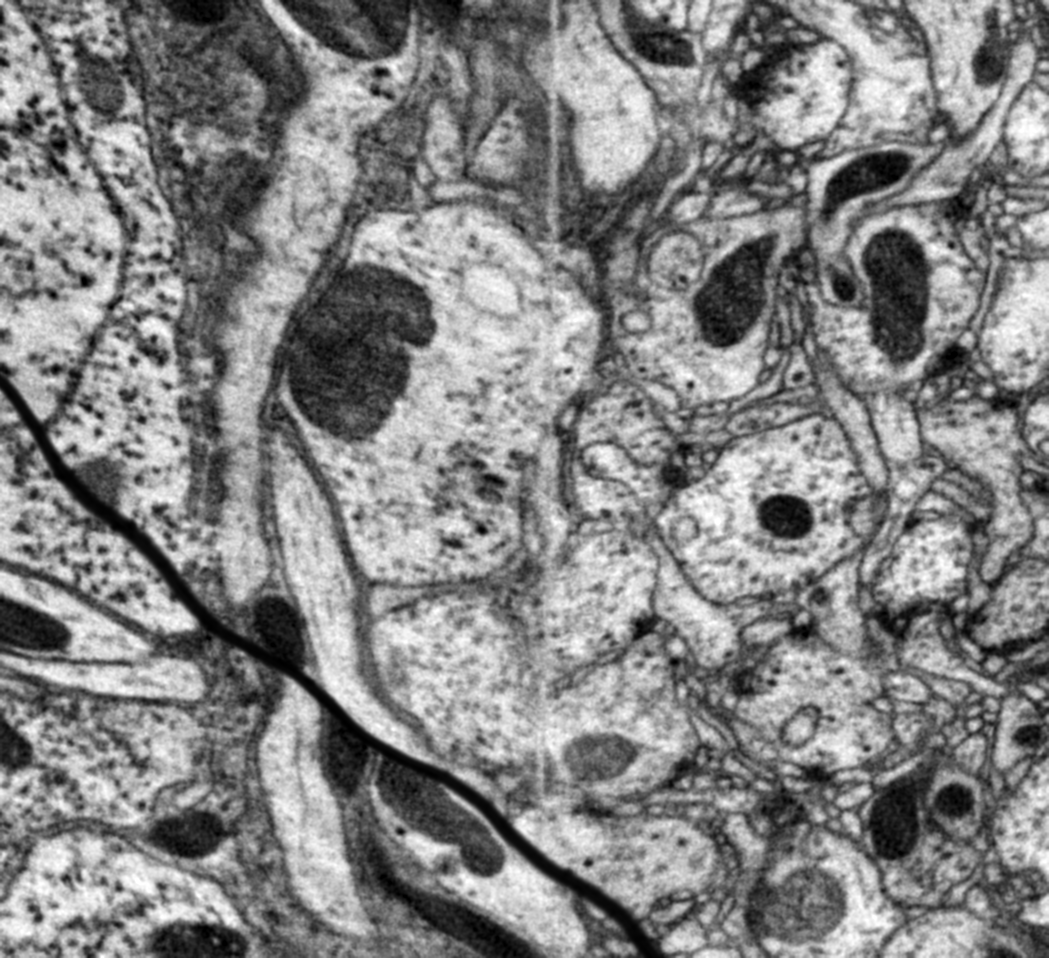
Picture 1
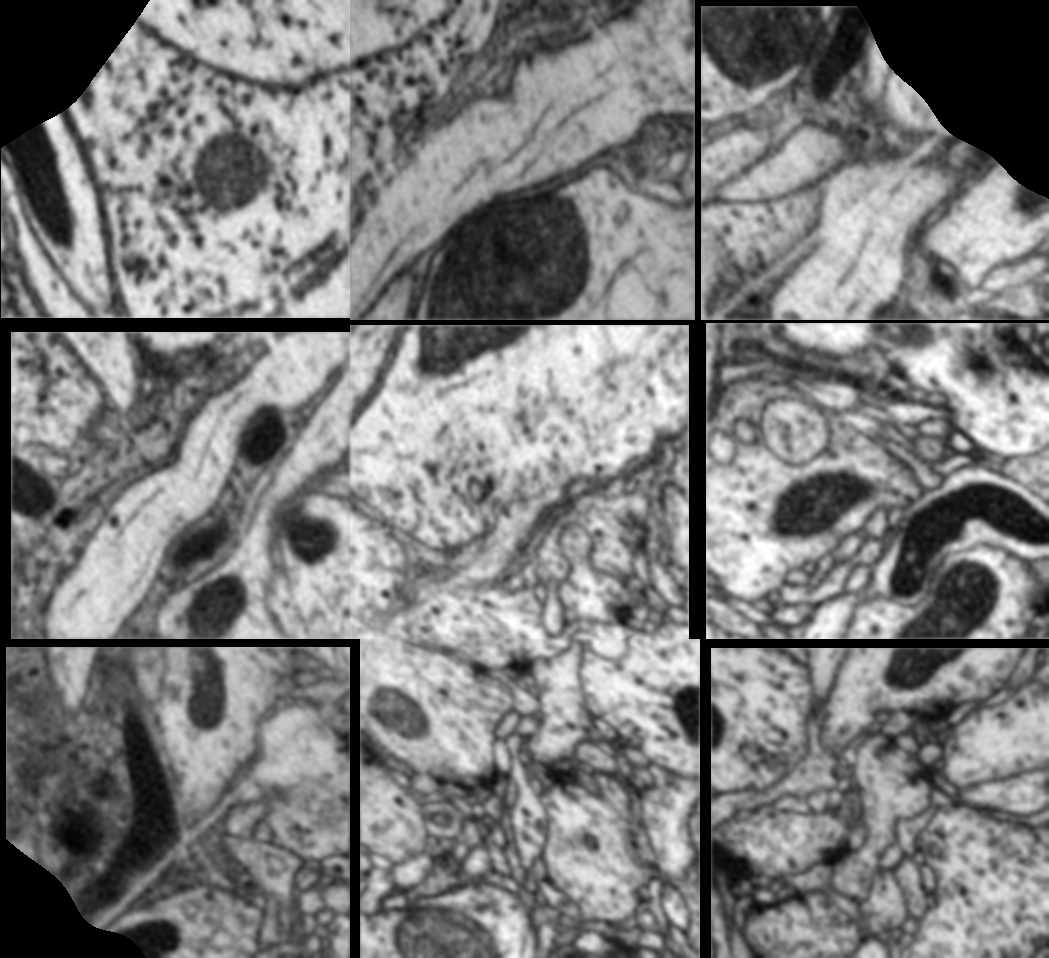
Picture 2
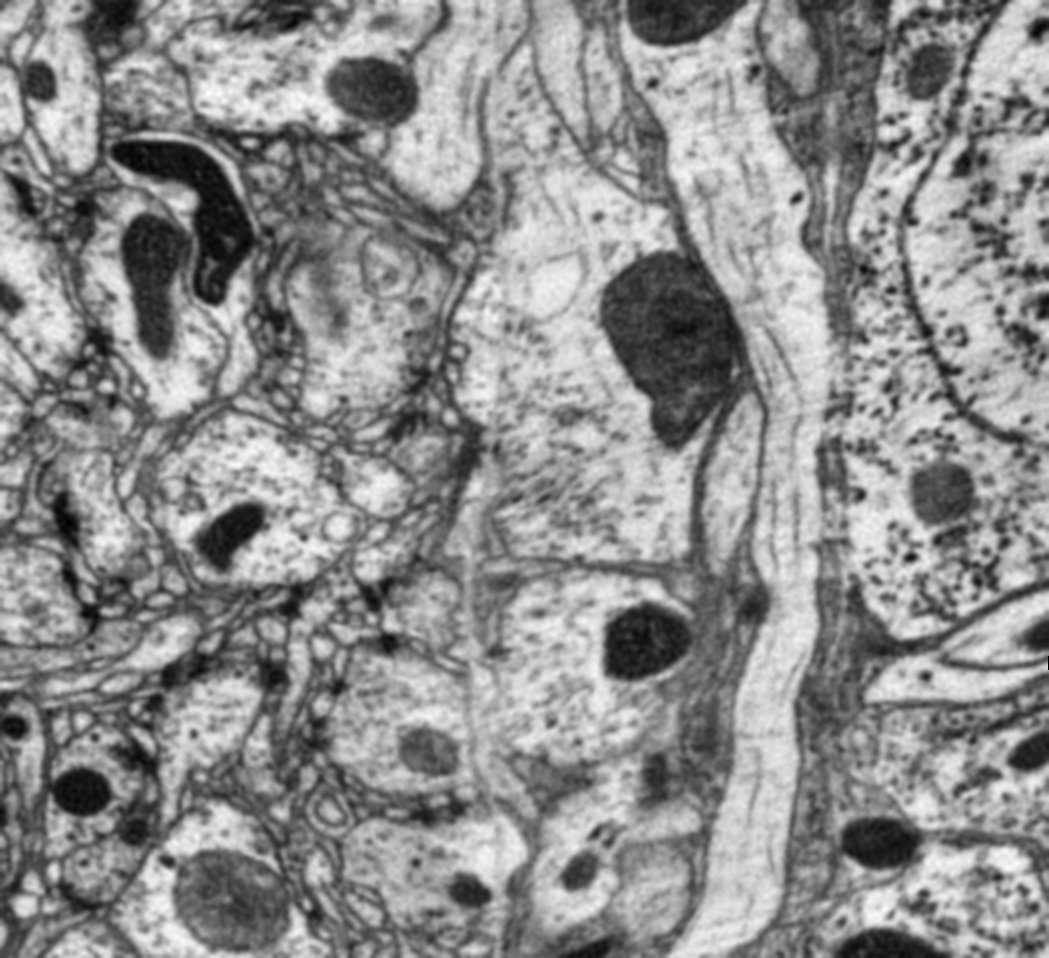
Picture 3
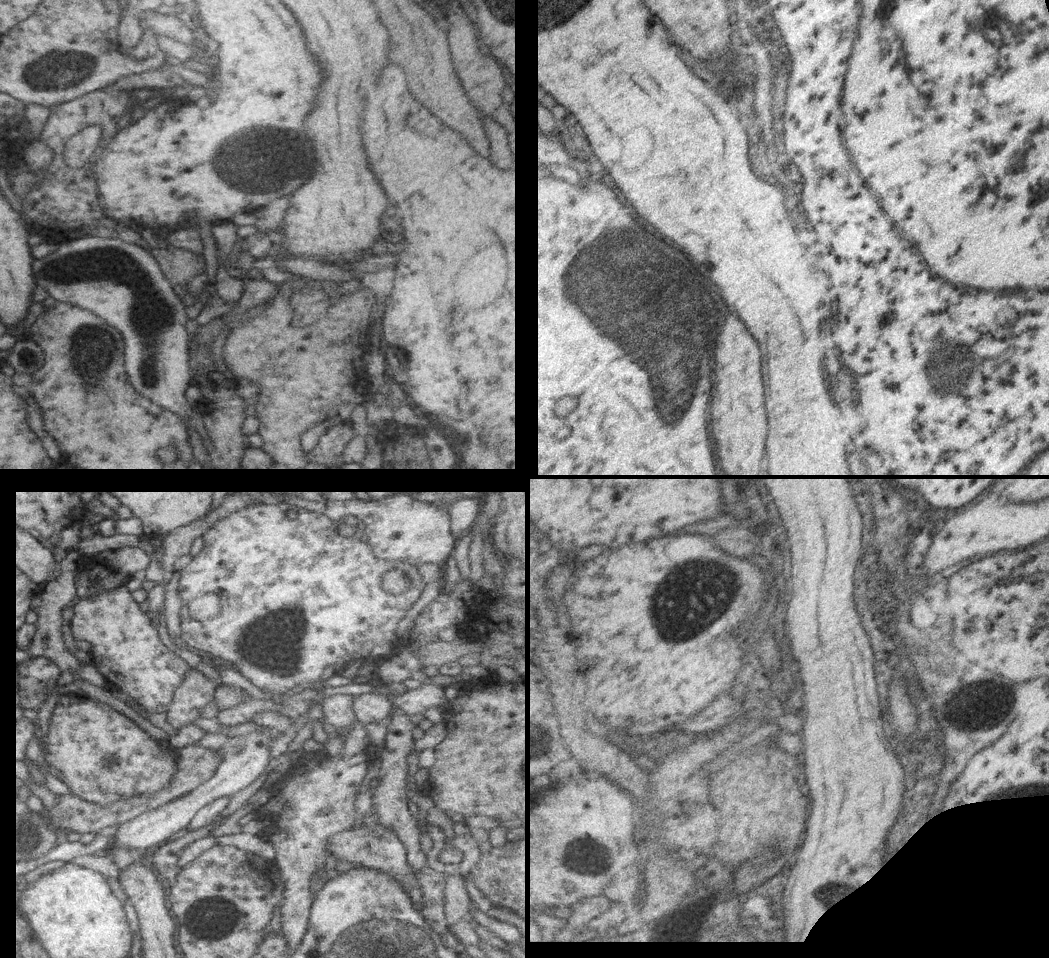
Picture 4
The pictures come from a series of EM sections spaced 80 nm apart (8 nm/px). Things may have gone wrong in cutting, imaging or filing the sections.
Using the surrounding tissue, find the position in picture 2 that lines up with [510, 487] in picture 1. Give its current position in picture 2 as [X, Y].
[494, 496]

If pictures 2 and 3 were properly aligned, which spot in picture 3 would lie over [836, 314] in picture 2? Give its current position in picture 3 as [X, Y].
[426, 128]

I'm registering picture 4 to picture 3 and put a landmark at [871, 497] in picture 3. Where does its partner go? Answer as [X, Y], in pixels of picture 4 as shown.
[883, 393]

